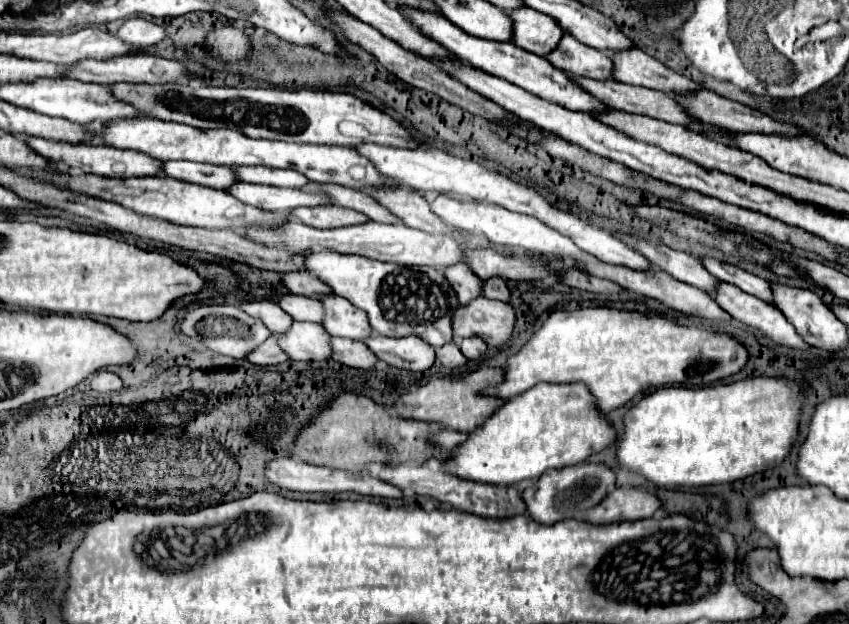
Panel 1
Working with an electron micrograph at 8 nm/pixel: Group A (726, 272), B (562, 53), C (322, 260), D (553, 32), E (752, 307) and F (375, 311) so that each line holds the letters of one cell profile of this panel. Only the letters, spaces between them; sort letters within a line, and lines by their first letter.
A
B
C F
D
E

